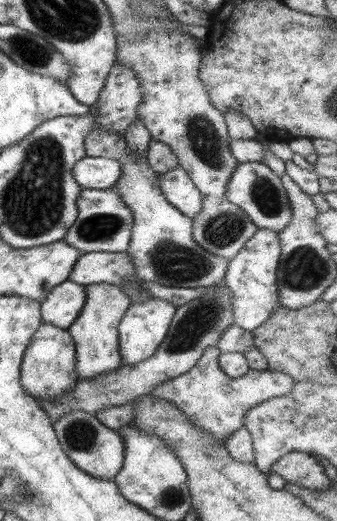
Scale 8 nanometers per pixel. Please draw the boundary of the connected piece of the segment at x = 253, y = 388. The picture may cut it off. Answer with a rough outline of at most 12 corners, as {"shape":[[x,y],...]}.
{"shape":[[217,352],[149,395],[224,443],[251,407],[294,381],[268,369],[239,379]]}

